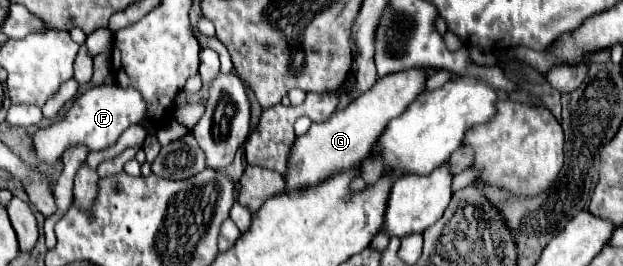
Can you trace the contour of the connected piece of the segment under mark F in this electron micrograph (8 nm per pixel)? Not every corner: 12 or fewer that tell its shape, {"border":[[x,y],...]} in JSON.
{"border":[[94,86],[34,134],[54,164],[68,146],[102,150],[146,118],[132,86]]}

